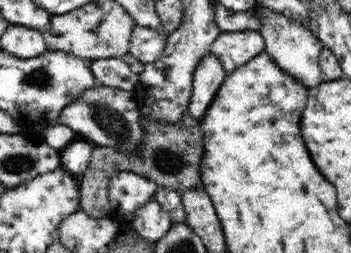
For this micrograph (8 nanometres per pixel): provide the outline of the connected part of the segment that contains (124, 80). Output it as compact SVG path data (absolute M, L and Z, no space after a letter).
M96 58L87 64L96 82L108 87L133 92L138 85L138 75L121 58Z

